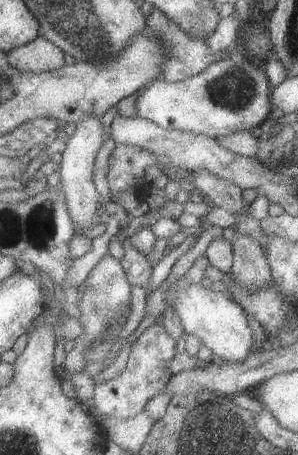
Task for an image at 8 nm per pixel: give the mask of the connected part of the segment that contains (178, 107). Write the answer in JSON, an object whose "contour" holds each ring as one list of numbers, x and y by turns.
{"contour":[[240,38,225,51,228,52,226,58,210,64,196,76,176,82,154,82,138,96,136,115,169,131,202,133,212,138,262,126,274,109,270,98,272,87,266,73,250,61]]}

